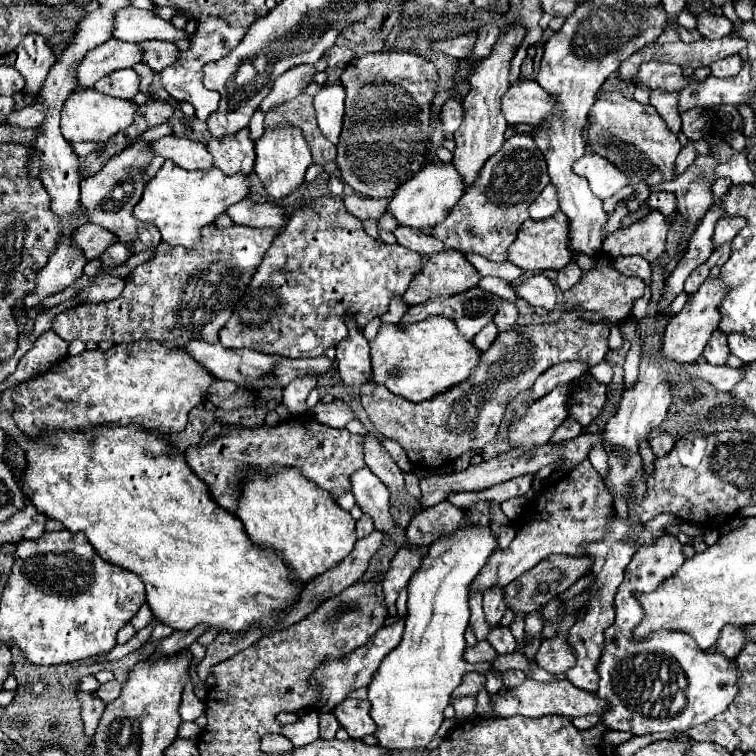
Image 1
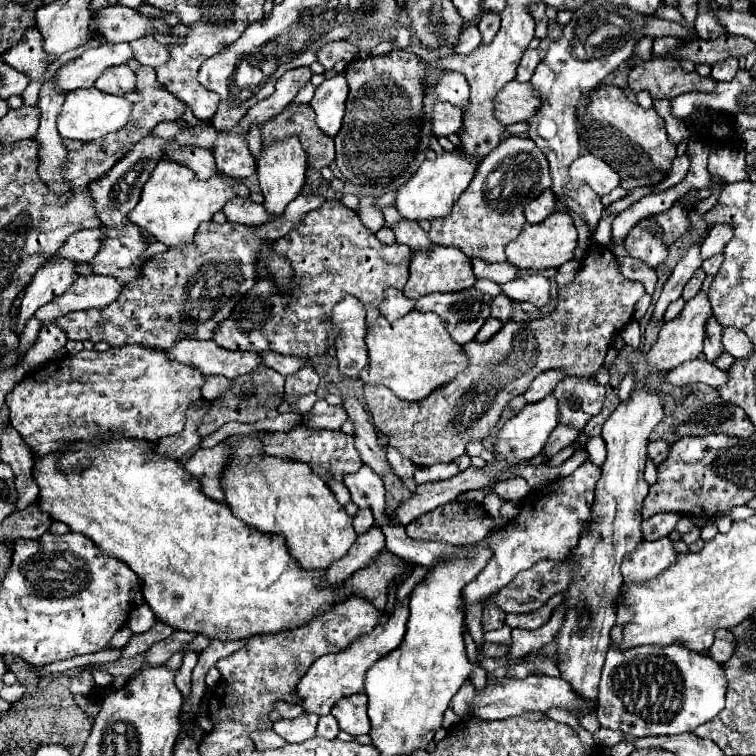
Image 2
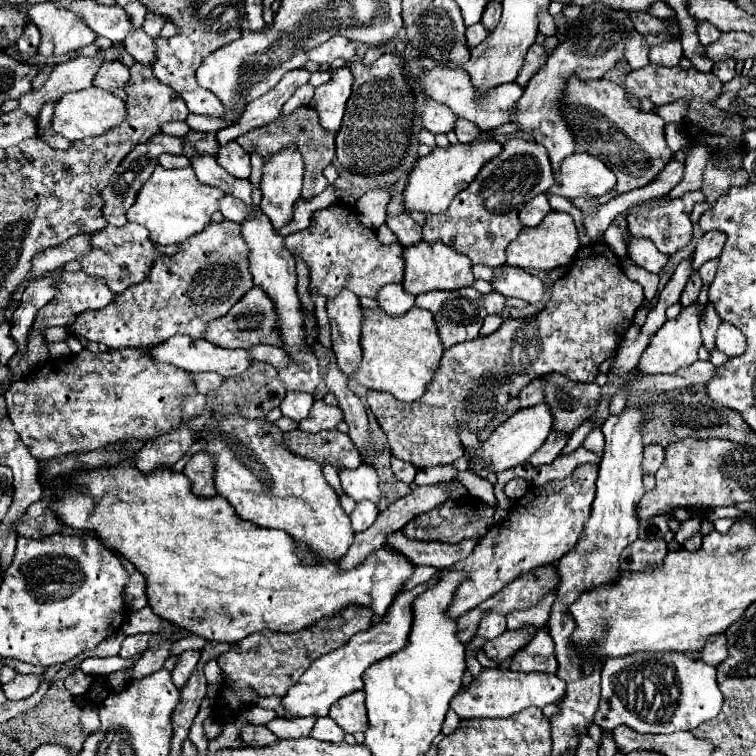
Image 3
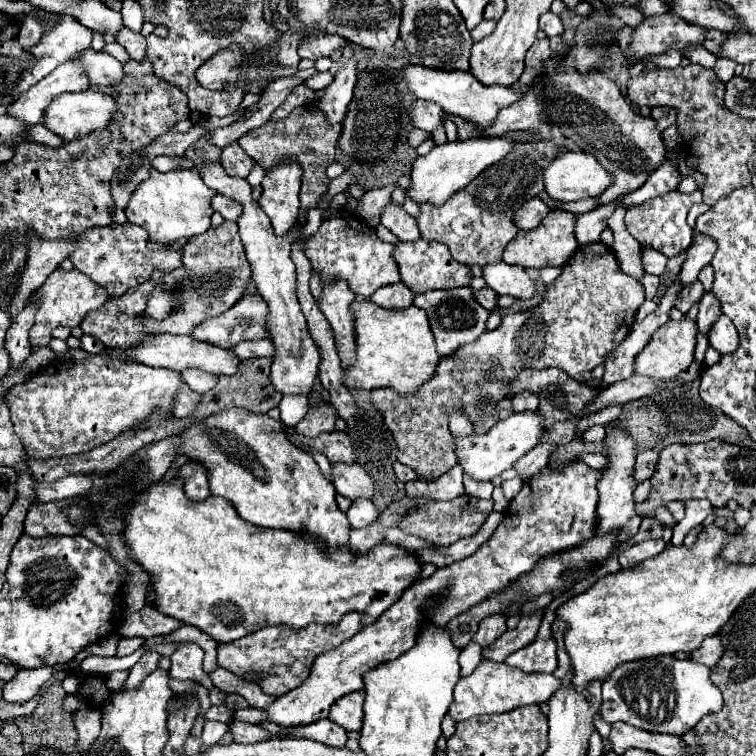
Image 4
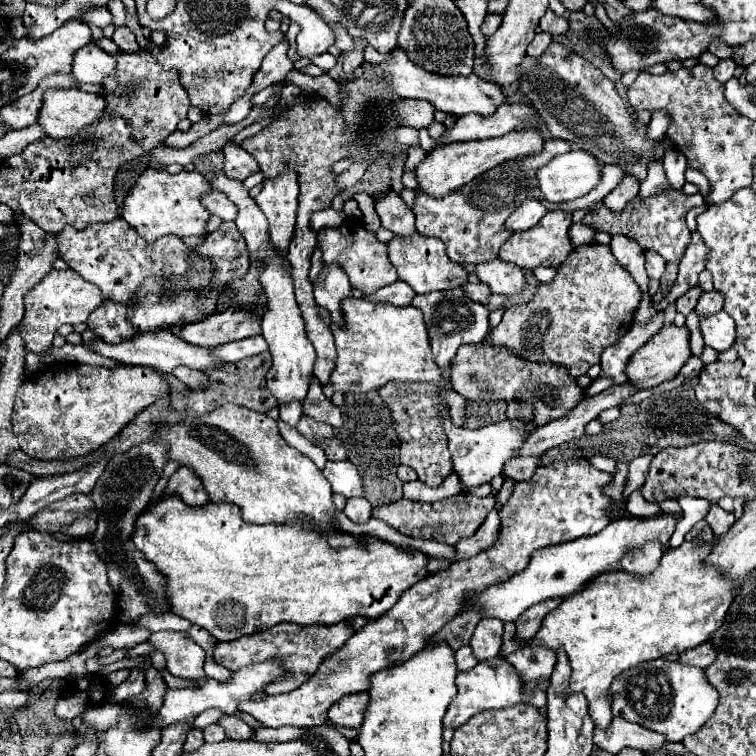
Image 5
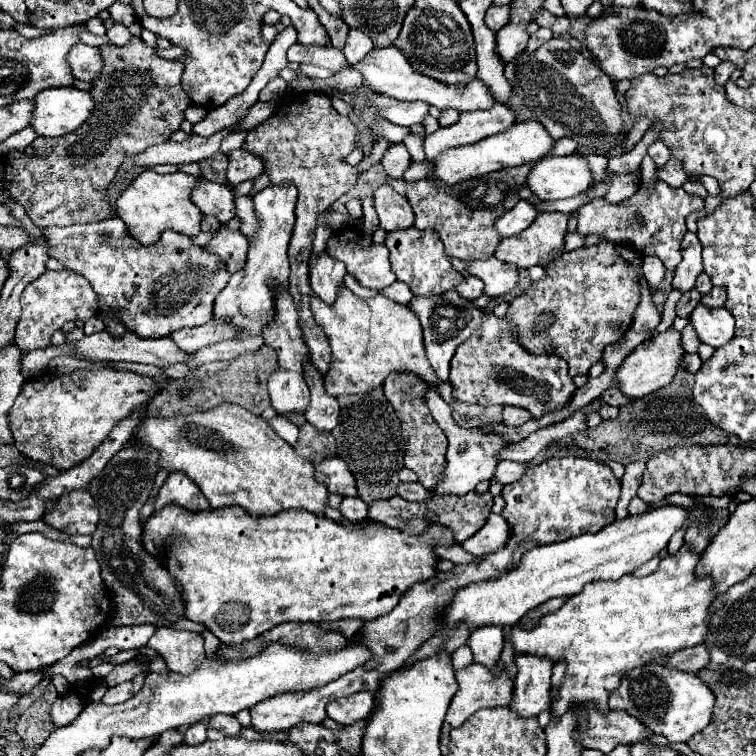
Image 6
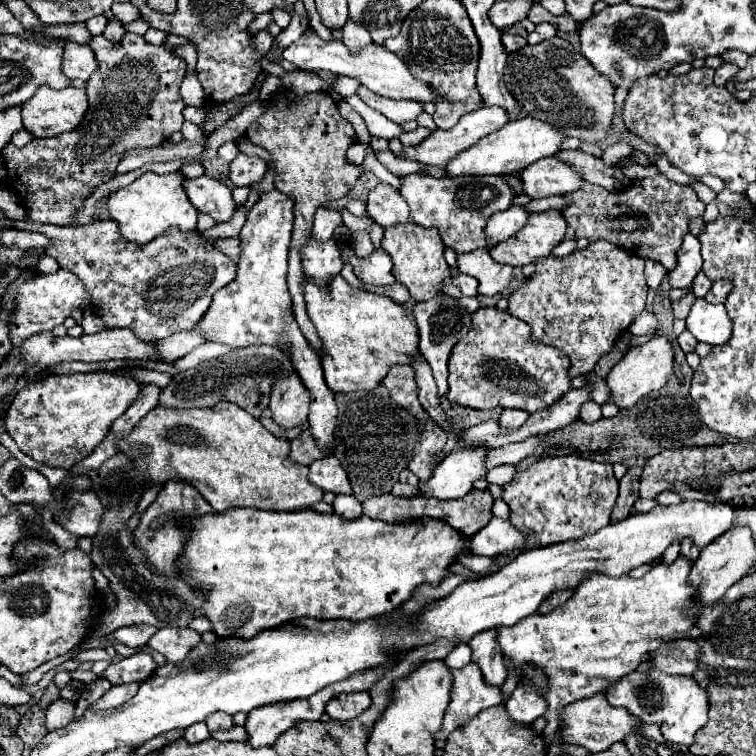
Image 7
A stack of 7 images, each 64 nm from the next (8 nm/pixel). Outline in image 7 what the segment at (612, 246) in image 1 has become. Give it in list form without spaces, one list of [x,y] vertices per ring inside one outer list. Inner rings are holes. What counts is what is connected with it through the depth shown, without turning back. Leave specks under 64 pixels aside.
[[[646,260],[646,270],[644,270],[644,276],[646,276],[646,284],[656,290],[662,282],[662,278],[666,276],[666,268],[654,260]]]

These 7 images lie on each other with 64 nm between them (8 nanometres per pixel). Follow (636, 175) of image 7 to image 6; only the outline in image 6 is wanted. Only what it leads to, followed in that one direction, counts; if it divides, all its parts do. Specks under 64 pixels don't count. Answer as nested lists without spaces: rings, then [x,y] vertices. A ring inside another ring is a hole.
[[[670,157],[666,166],[657,171],[657,175],[662,181],[666,182],[669,186],[672,186],[672,188],[682,187],[684,182],[688,180],[688,177],[682,168],[682,163],[674,157]]]

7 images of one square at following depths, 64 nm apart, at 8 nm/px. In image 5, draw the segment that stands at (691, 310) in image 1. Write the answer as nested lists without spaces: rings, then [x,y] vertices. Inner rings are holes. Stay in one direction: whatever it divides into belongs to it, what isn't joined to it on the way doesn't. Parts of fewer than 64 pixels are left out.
[[[664,326],[656,336],[652,336],[652,340],[648,340],[648,344],[644,344],[644,348],[636,350],[632,360],[628,360],[626,366],[626,376],[628,376],[628,384],[634,390],[650,390],[654,386],[660,386],[662,382],[674,380],[676,374],[680,372],[680,368],[684,366],[684,362],[690,356],[690,348],[688,348],[688,330],[686,326],[678,328],[678,326]]]

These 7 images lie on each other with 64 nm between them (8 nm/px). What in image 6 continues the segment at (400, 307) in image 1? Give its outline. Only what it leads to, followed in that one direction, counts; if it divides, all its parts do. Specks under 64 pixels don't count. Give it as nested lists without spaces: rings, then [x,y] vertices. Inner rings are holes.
[[[394,282],[390,288],[380,290],[380,294],[388,296],[390,300],[400,302],[400,304],[408,304],[412,300],[412,292],[410,292],[410,288],[404,282]]]

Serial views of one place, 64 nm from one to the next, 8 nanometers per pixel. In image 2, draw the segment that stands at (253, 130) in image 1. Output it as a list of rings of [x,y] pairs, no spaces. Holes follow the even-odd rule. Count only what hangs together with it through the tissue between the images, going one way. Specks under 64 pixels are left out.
[[[252,128],[252,132],[248,134],[248,148],[252,152],[252,156],[258,160],[260,158],[260,150],[262,150],[262,140],[260,140],[260,128]]]

